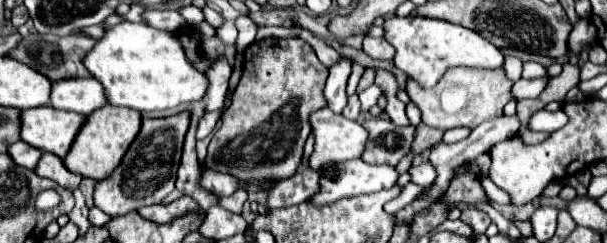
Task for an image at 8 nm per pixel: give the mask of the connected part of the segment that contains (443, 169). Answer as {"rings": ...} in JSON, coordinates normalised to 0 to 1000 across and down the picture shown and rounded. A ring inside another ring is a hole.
{"rings":[[[825,477],[819,494],[802,494],[799,510],[789,510],[766,576],[750,593],[723,584],[710,609],[710,675],[720,691],[720,741],[713,757],[710,807],[727,798],[746,724],[746,691],[756,675],[766,675],[792,634],[799,634],[812,593],[835,576],[839,560],[848,560],[855,535],[855,486],[852,477]]]}

